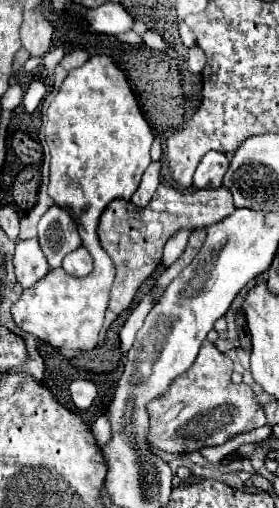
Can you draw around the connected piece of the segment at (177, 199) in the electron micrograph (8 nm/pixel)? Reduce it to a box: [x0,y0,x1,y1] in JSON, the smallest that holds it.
[98,185,234,315]

